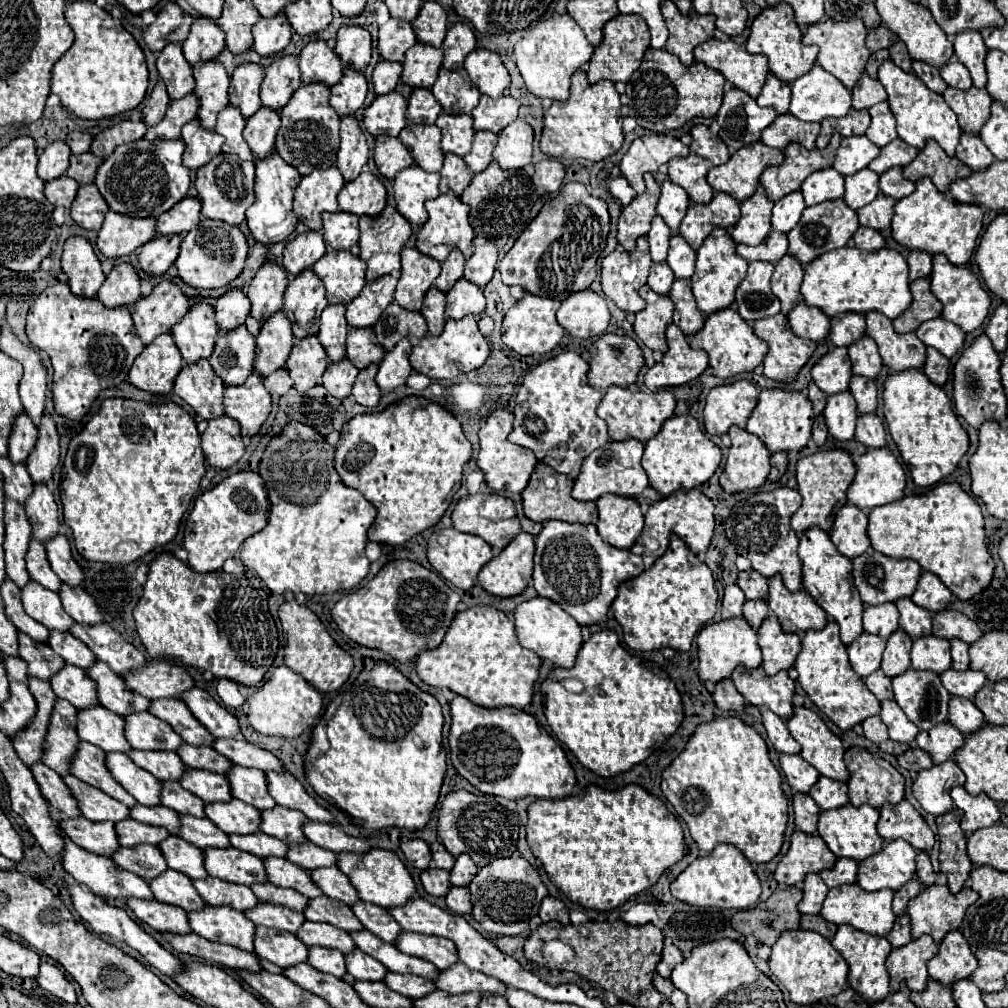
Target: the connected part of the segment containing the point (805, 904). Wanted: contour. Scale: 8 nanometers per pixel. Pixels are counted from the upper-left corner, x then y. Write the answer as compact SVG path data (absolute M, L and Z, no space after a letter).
M809 872L805 876L803 884L805 886L803 886L803 900L799 902L799 912L803 912L803 914L819 914L821 904L825 900L829 888L821 880L821 876L815 874L815 872Z

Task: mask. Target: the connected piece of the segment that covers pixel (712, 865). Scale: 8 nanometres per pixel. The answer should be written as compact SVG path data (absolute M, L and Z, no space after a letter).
M717 844L709 854L695 858L673 882L671 894L693 906L703 908L735 908L743 910L757 902L761 894L761 882L751 866L751 862L733 846Z

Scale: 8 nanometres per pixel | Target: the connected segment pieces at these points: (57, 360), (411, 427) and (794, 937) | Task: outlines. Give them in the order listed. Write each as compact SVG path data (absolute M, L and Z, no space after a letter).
M55 280L51 282L33 302L27 312L27 338L33 346L47 352L53 364L53 402L55 410L71 420L79 420L91 408L97 394L105 388L117 386L129 374L129 368L141 348L145 346L135 332L135 324L131 320L131 310L121 308L107 308L97 298L83 298L75 296L67 282Z
M405 396L381 412L357 414L343 426L335 454L335 468L345 486L359 490L377 508L377 518L369 528L369 540L403 544L411 536L421 534L441 520L453 500L453 494L461 486L463 466L469 460L471 442L465 438L459 420L437 402L427 402L423 408L413 408L409 396Z
M785 930L771 950L769 968L773 976L789 990L791 1000L797 1004L813 1004L821 998L839 994L847 984L847 962L833 948L833 944L813 930Z

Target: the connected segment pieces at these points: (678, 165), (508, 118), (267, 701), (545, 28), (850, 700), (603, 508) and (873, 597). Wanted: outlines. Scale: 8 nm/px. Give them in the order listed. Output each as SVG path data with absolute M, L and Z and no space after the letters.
M703 124L691 128L691 138L689 156L669 160L669 180L685 188L693 202L709 202L713 188L707 184L707 172L729 160L729 148Z
M483 94L477 108L471 112L475 120L473 128L501 132L507 124L511 124L517 118L517 110L519 110L519 102L509 94L503 94L499 98L491 98Z
M277 666L267 674L267 678L263 680L263 686L259 686L257 692L247 696L247 706L249 706L247 720L257 732L265 736L295 738L303 730L315 724L315 718L321 712L323 700L321 700L321 692L313 684L307 684L291 668Z
M553 14L551 18L535 22L525 30L525 36L515 44L513 60L517 62L517 68L525 80L525 88L531 94L549 100L567 100L571 72L589 62L591 54L593 46L585 38L581 26L573 22L569 14Z
M829 622L821 630L807 630L803 638L803 648L795 660L795 670L799 672L799 684L807 692L807 696L813 700L813 704L827 714L839 728L847 730L855 724L863 722L865 718L879 714L879 700L869 692L863 678L855 674L847 660L845 644L839 638L837 622Z
M605 494L597 500L599 536L615 548L631 548L643 530L643 514L635 498Z
M867 548L861 556L857 556L853 560L853 578L855 578L855 586L861 594L861 600L865 604L883 604L883 602L895 602L897 598L903 596L911 596L917 580L919 580L921 568L915 560L911 558L891 558L885 556L881 552L877 552L875 548Z

